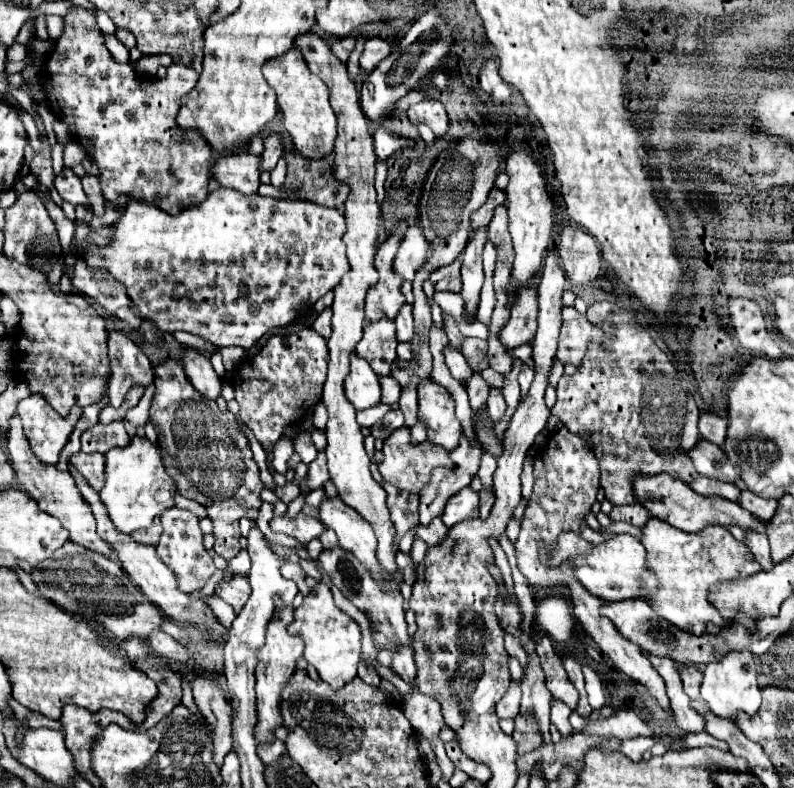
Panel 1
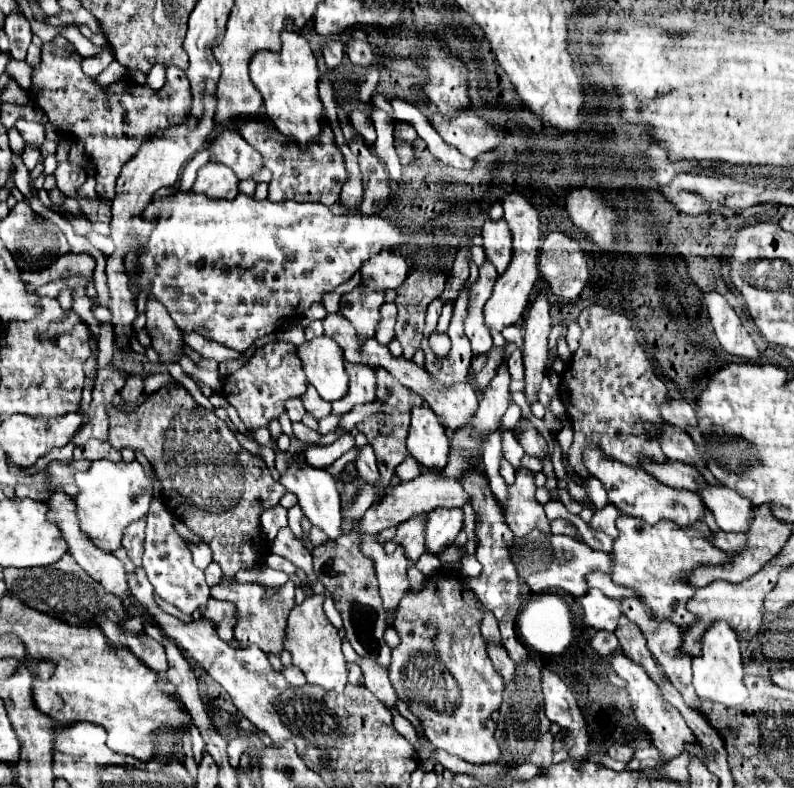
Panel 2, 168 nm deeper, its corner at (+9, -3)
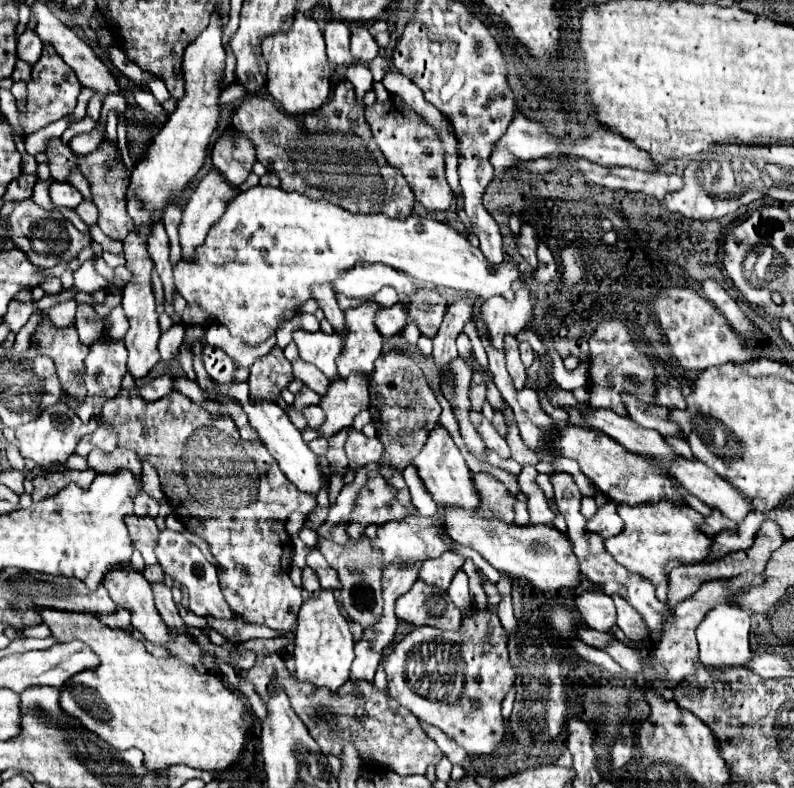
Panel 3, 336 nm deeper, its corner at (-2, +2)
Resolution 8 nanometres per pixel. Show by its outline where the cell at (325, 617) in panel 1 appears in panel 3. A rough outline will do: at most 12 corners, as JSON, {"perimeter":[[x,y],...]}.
{"perimeter":[[333,590],[297,614],[297,678],[349,678],[353,636]]}

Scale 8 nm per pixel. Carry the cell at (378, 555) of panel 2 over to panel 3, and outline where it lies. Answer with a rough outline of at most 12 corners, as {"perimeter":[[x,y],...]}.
{"perimeter":[[415,580],[397,600],[413,626],[457,630],[461,612],[445,590]]}

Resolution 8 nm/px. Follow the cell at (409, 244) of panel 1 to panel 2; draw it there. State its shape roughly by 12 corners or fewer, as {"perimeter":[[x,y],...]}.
{"perimeter":[[382,251],[360,267],[372,291],[398,289],[408,263]]}

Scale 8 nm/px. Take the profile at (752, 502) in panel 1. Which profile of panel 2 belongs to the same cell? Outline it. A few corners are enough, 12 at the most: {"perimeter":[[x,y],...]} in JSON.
{"perimeter":[[734,489],[698,491],[722,531],[748,531],[754,509]]}

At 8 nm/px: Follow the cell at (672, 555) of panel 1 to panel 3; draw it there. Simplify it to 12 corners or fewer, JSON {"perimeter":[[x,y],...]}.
{"perimeter":[[667,500],[619,504],[625,528],[605,540],[665,604],[669,560],[701,562],[705,516]]}

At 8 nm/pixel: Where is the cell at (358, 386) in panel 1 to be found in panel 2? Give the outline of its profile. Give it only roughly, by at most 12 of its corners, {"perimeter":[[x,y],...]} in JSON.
{"perimeter":[[330,337],[298,347],[324,401],[348,393],[344,353]]}

